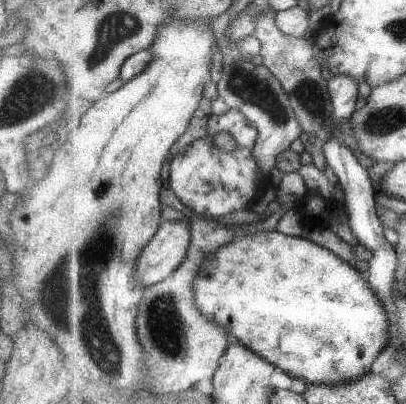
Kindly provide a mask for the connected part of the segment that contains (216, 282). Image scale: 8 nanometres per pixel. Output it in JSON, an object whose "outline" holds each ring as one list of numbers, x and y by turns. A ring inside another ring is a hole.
{"outline":[[253,229,241,238,235,238,231,243,224,245,220,250,204,262,204,273,196,281,194,298,198,310,204,317,216,321,227,333,233,342,242,343,275,367,281,367,285,373,295,379,304,379,308,384,327,384,331,386,340,383,357,381,372,371,375,362,386,350,390,340,390,313,383,300,371,289,366,274,354,268,336,253,327,248,318,246,309,237,286,236,283,232,257,232]]}

